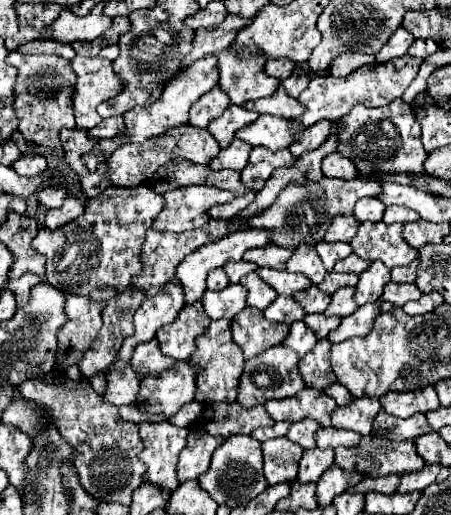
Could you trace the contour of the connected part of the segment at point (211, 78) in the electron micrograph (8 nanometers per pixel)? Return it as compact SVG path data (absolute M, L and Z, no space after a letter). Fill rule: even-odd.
M205 55L197 61L193 61L193 65L189 65L181 77L175 77L171 79L167 85L165 85L165 91L163 91L163 97L157 99L153 105L149 107L137 107L137 109L131 109L123 115L123 119L127 119L127 129L113 137L113 139L105 139L105 141L99 141L95 145L93 151L85 153L83 155L83 163L87 165L89 171L95 171L97 165L101 165L103 161L107 161L111 157L111 153L123 145L123 143L143 143L143 141L149 141L161 133L165 133L169 127L173 125L181 125L181 123L187 123L187 113L191 109L191 105L203 95L207 93L209 89L213 89L217 85L217 79L219 79L219 69L217 69L217 57L215 55Z

